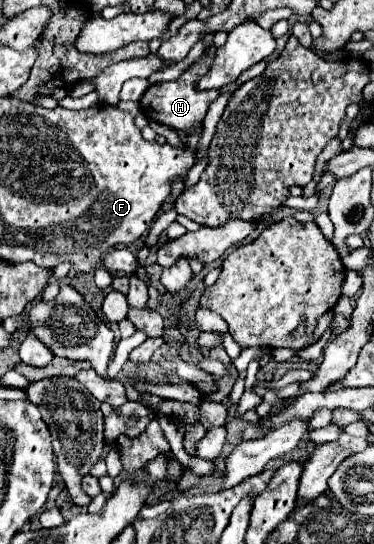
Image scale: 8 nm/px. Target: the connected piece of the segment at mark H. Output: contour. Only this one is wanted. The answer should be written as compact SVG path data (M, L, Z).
M200 56L194 60L194 64L190 66L190 82L182 82L182 80L174 80L174 82L162 82L162 84L154 84L150 86L144 96L140 98L140 108L144 112L144 116L148 120L154 120L158 124L164 124L172 130L190 134L194 130L194 126L202 126L204 116L208 112L210 102L214 102L220 94L220 90L196 90L196 82L206 74L206 70L212 66L214 56Z

